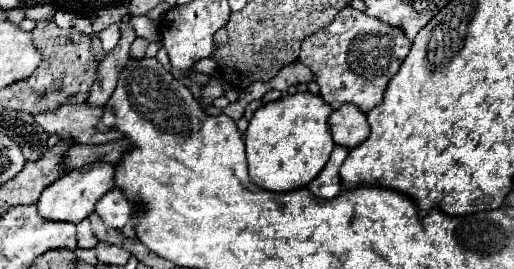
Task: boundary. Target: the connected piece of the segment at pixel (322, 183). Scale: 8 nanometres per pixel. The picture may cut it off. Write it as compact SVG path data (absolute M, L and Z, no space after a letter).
M336 145L332 155L330 155L330 161L326 163L326 167L320 171L320 175L310 181L306 187L316 195L316 197L326 197L326 199L332 199L336 197L336 193L342 191L342 179L340 179L340 165L342 161L348 157L348 149L346 147L340 147Z

